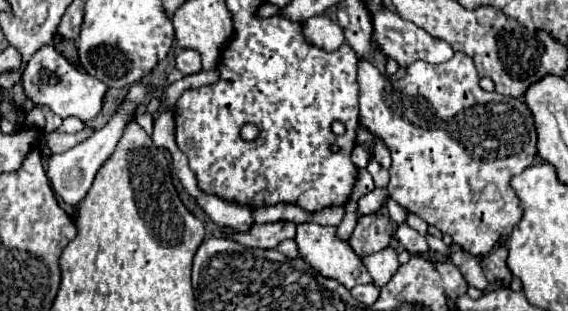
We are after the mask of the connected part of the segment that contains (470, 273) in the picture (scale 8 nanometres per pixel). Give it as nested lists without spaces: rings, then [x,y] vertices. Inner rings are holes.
[[[455,249],[449,259],[459,267],[459,271],[463,273],[463,277],[467,279],[469,285],[473,285],[477,289],[487,287],[487,279],[485,279],[485,275],[481,271],[481,263],[479,263],[477,257],[473,257],[471,253],[467,253],[463,249]]]

